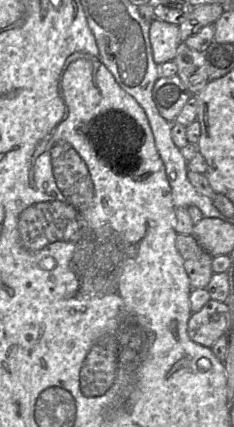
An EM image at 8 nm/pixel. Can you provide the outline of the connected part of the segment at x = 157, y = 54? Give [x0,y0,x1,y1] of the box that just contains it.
[149,19,182,66]

